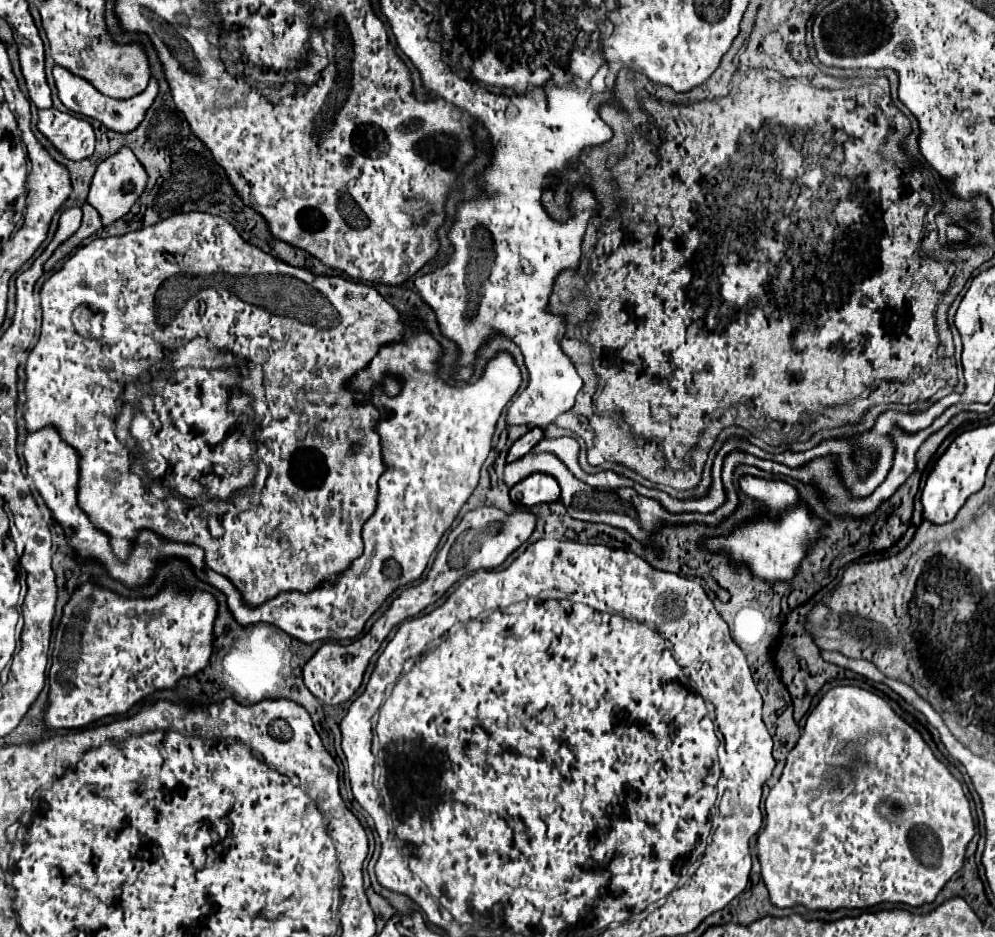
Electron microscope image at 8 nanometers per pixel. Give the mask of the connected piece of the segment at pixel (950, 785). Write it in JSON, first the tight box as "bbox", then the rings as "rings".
{"bbox":[758,685,974,911],"rings":[[[852,685],[832,687],[820,699],[816,709],[812,709],[812,713],[808,715],[808,721],[798,745],[788,753],[786,767],[780,781],[768,793],[768,807],[766,807],[768,819],[762,831],[758,833],[758,857],[762,863],[762,879],[768,887],[772,903],[778,907],[804,905],[806,909],[812,909],[812,911],[816,909],[834,911],[840,907],[848,907],[848,909],[872,907],[884,901],[906,903],[912,907],[934,901],[934,897],[944,887],[944,883],[962,867],[966,845],[974,837],[974,819],[965,792],[967,791],[962,789],[960,781],[948,771],[948,767],[934,757],[932,749],[924,743],[922,735],[914,727],[910,727],[900,715],[896,715],[894,709],[882,697]]]}

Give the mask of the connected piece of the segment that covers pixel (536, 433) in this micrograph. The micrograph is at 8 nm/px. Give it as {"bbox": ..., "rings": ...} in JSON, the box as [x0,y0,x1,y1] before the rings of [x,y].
{"bbox":[508,427,544,461],"rings":[[[534,427],[530,429],[524,437],[520,437],[512,449],[510,449],[510,455],[508,455],[508,461],[514,461],[516,457],[524,457],[526,453],[530,453],[538,443],[540,439],[544,439],[544,429],[542,427]]]}

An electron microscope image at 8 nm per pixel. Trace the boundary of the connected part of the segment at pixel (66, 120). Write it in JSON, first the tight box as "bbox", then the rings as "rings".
{"bbox":[38,107,96,161],"rings":[[[54,107],[38,111],[38,129],[62,151],[68,159],[82,161],[94,153],[96,133],[90,121]]]}

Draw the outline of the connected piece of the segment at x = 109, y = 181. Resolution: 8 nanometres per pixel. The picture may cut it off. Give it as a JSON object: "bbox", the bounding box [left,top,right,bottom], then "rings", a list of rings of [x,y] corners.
{"bbox":[88,147,148,225],"rings":[[[122,147],[118,153],[112,153],[108,159],[104,159],[96,167],[96,173],[94,173],[94,179],[92,179],[92,185],[90,185],[88,203],[98,209],[104,225],[110,225],[116,219],[124,217],[132,209],[132,205],[146,191],[146,183],[148,183],[146,167],[138,161],[138,157],[134,155],[134,151],[130,147]]]}

